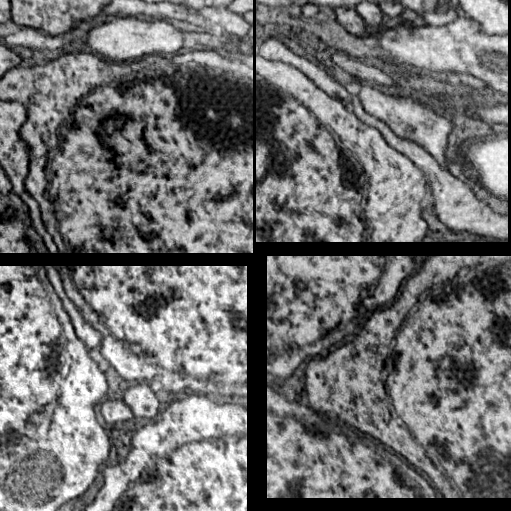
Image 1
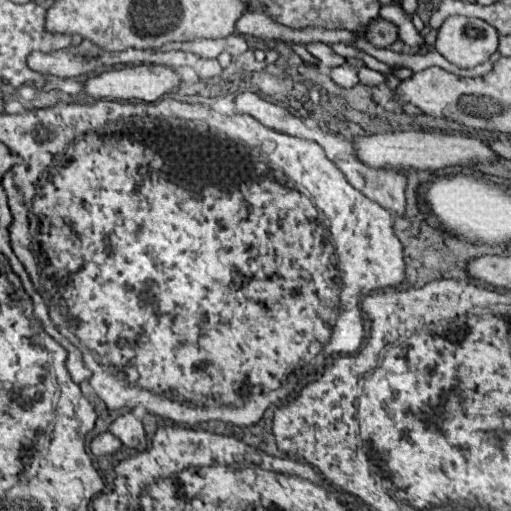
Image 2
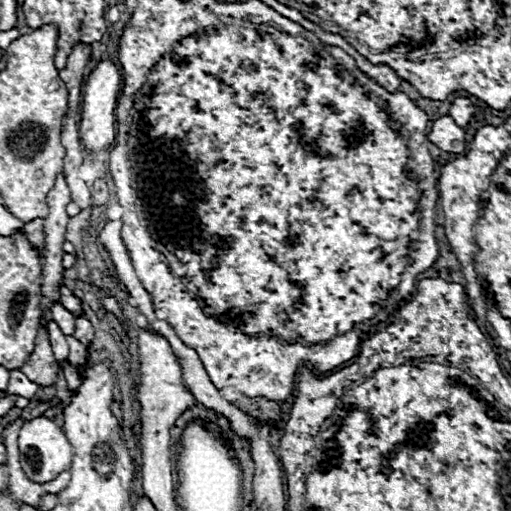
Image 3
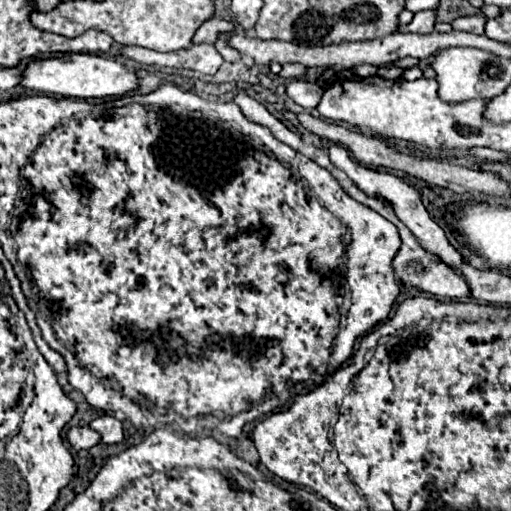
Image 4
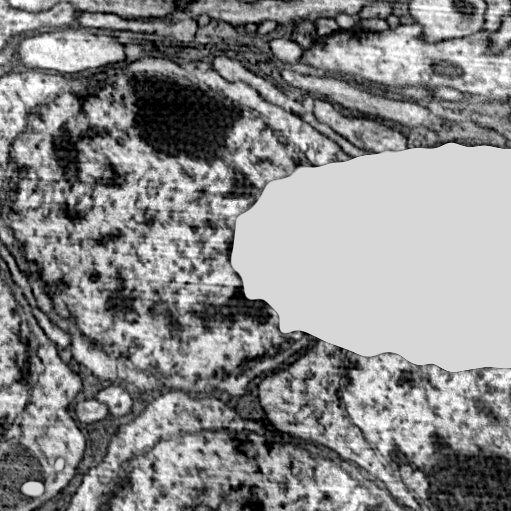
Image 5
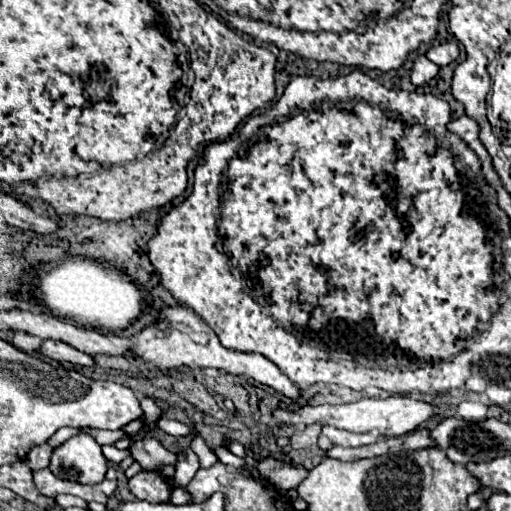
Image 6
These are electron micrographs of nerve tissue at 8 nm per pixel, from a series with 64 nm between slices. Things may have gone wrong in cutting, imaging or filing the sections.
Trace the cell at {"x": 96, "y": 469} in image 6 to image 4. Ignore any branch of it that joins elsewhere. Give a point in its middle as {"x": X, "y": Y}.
{"x": 468, "y": 72}

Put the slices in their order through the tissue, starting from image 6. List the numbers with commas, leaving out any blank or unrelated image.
6, 2, 3, 1, 5, 4

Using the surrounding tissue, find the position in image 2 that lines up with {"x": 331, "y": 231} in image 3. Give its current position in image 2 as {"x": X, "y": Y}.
{"x": 230, "y": 320}

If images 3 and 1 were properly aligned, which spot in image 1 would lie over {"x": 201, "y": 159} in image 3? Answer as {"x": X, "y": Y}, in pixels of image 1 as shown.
{"x": 192, "y": 144}

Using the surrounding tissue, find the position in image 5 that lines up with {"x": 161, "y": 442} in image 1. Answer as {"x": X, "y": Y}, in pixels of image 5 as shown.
{"x": 139, "y": 440}

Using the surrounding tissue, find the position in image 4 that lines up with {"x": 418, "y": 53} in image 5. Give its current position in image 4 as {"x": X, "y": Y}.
{"x": 439, "y": 107}

